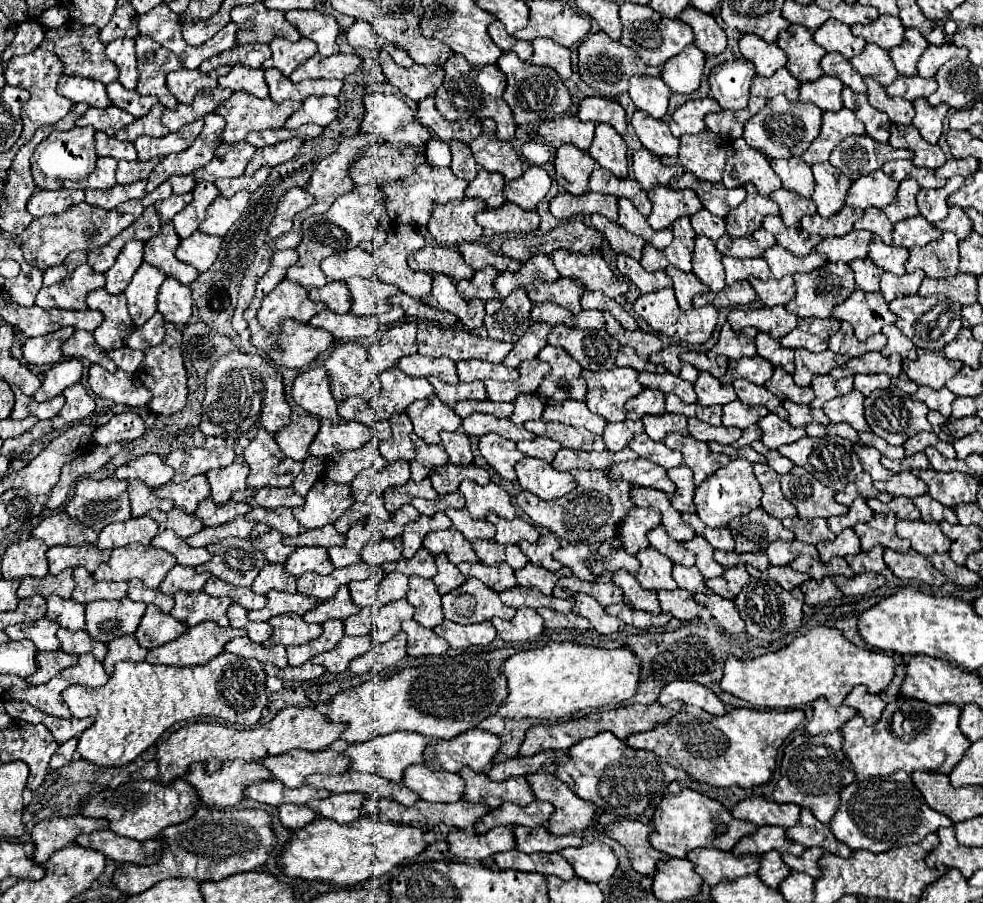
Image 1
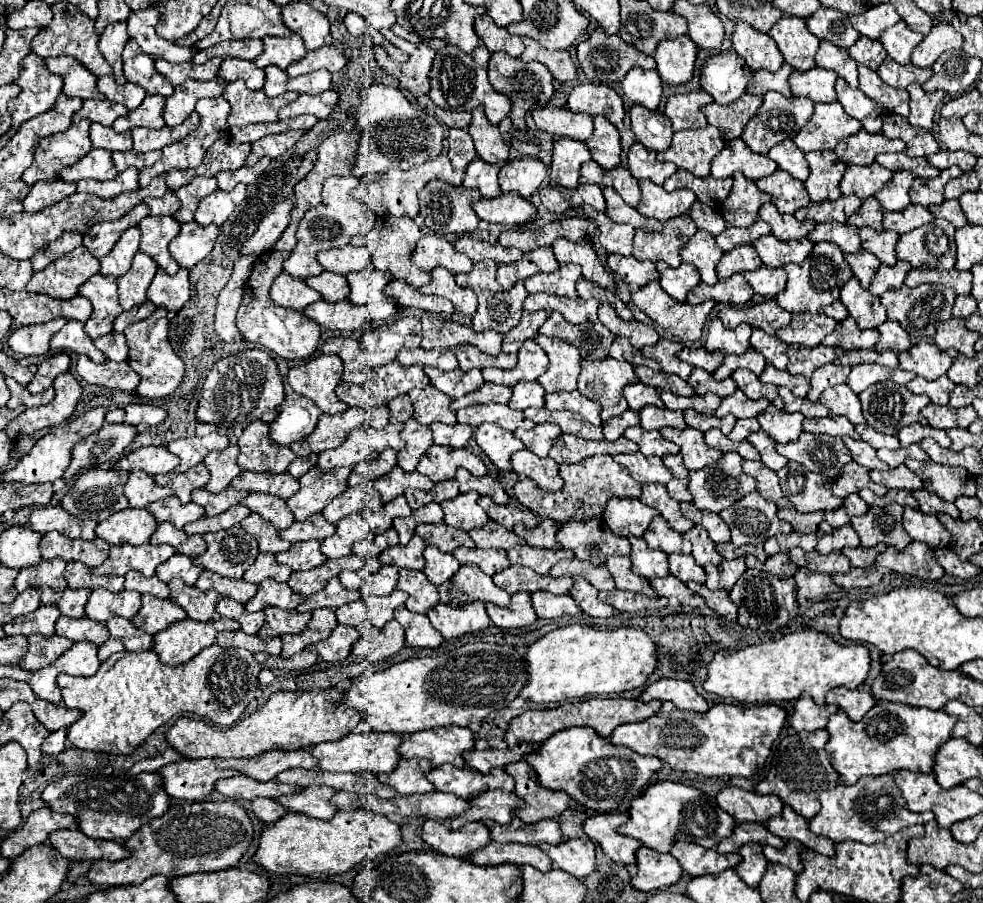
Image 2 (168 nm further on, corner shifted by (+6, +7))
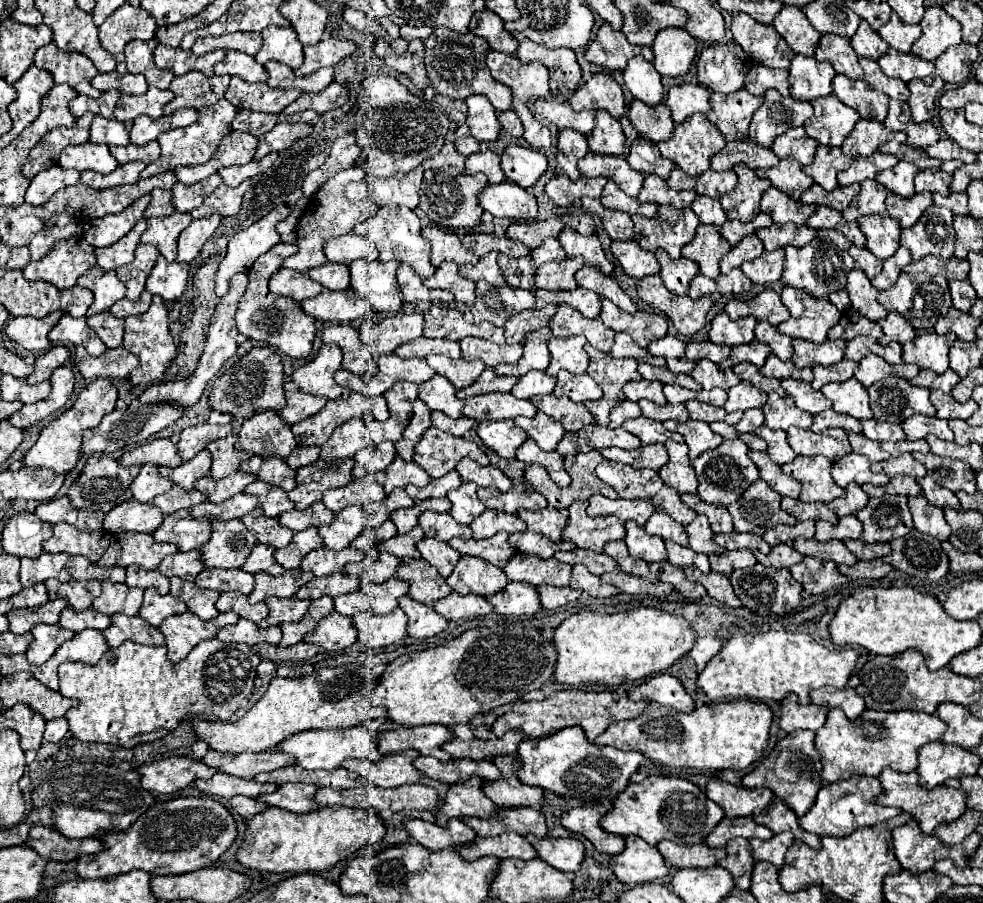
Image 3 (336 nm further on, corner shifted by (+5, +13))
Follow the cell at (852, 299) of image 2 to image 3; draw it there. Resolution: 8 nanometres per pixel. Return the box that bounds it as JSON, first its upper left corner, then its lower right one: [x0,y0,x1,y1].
[846,268,888,322]

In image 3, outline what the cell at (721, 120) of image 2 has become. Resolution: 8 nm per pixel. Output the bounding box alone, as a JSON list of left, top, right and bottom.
[706,90,764,142]

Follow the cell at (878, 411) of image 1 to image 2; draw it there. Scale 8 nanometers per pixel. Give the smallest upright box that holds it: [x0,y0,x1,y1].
[859,380,931,434]

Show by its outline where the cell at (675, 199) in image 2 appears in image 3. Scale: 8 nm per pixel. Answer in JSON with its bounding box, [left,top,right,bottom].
[638,176,696,208]

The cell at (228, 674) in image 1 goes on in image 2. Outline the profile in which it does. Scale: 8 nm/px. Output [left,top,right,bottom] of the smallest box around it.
[57,644,261,754]

